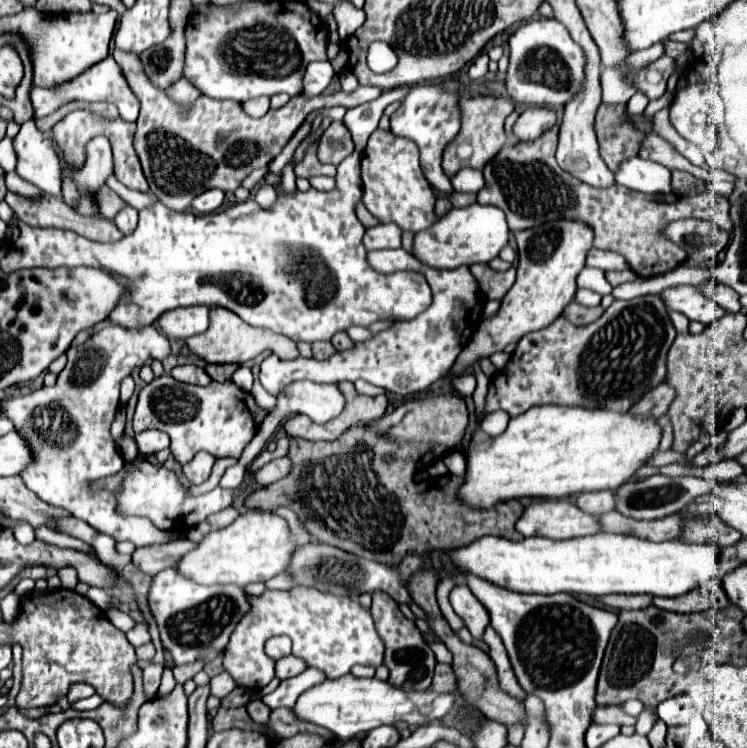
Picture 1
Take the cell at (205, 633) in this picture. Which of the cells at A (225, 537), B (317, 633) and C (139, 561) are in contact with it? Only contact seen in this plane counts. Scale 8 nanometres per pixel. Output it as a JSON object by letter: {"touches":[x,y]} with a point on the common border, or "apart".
{"A":{"touches":[203,584]},"B":{"touches":[237,623]},"C":{"touches":[163,569]}}

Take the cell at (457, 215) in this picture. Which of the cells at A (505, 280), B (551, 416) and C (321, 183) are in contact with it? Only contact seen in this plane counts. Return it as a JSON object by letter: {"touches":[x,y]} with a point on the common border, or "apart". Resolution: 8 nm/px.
{"A":{"touches":[478,263]},"B":"apart","C":"apart"}

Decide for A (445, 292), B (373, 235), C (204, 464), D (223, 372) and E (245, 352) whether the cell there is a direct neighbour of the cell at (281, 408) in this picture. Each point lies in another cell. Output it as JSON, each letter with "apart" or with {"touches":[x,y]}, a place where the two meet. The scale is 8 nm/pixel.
{"A":{"touches":[307,379]},"B":"apart","C":"apart","D":"apart","E":"apart"}

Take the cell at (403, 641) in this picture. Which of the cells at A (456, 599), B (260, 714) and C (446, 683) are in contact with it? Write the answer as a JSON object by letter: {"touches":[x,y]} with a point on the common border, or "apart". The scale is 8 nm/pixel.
{"A":"apart","B":"apart","C":{"touches":[433,674]}}

